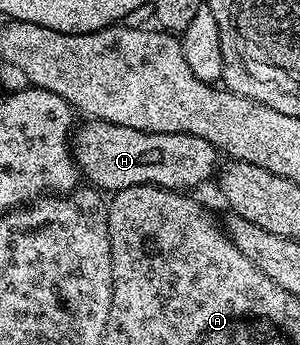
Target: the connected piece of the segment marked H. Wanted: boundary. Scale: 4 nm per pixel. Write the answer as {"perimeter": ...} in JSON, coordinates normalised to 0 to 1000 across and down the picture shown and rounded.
{"perimeter":[[[283,351],[283,365],[250,380],[237,403],[240,455],[253,478],[267,484],[267,501],[293,516],[310,542],[337,557],[383,557],[407,545],[447,545],[450,539],[533,539],[547,551],[590,557],[637,554],[637,539],[667,539],[693,513],[717,507],[727,493],[720,455],[727,438],[713,417],[673,406],[673,394],[633,394],[630,388],[517,388],[513,383],[473,383],[460,371],[407,371],[393,359],[363,354]]]}

